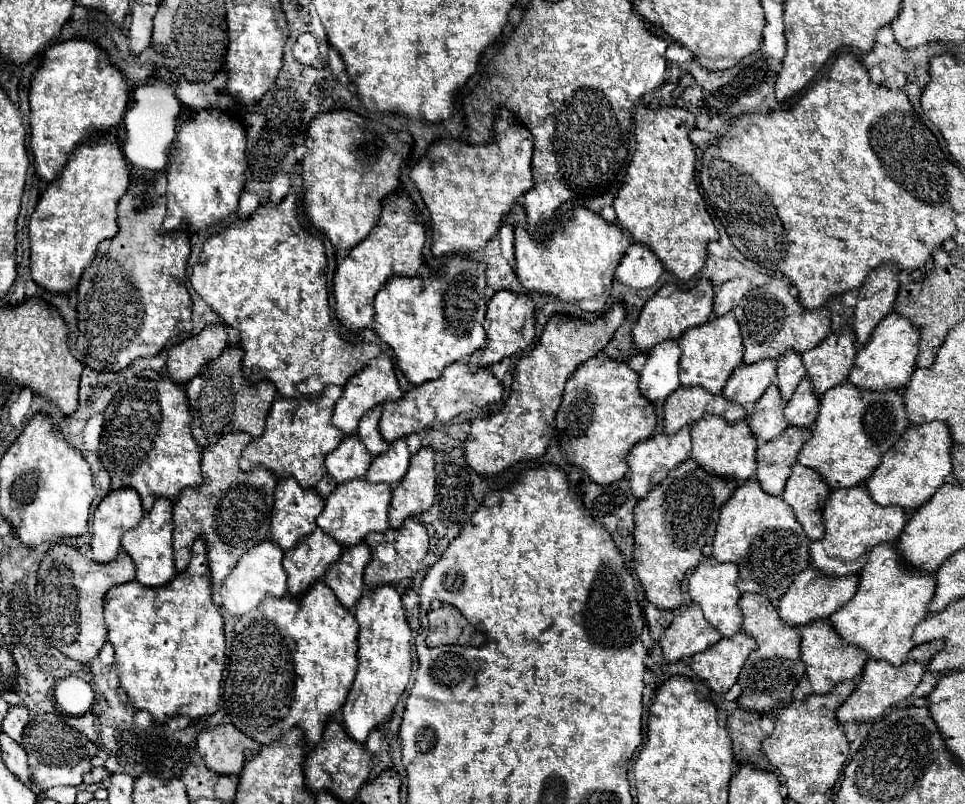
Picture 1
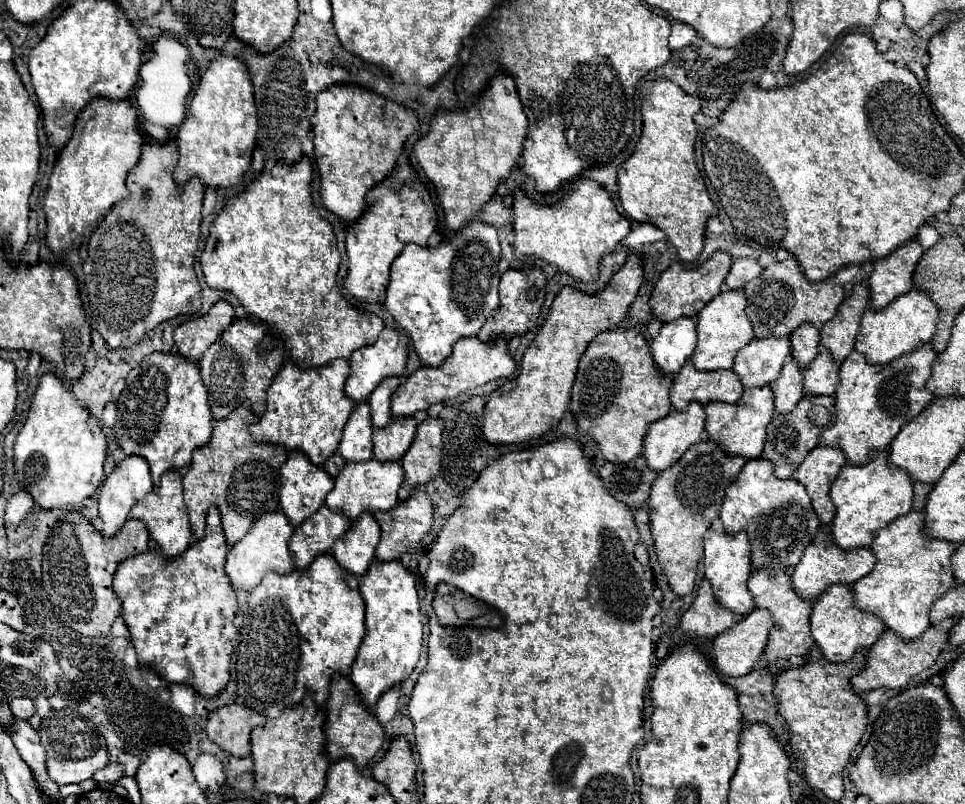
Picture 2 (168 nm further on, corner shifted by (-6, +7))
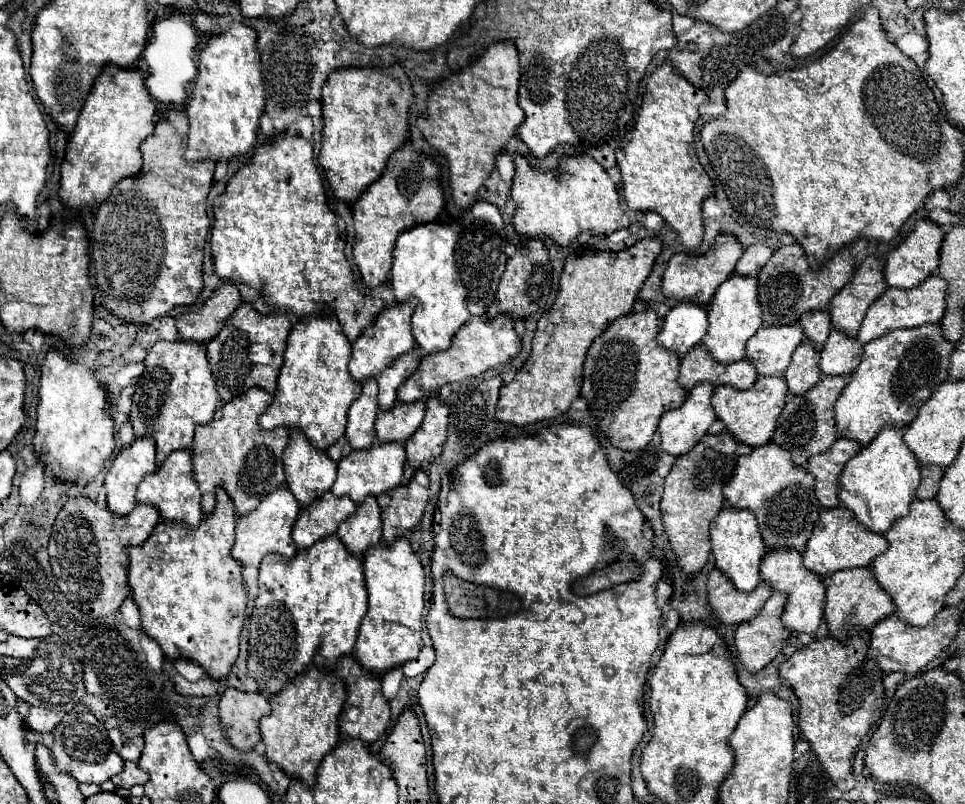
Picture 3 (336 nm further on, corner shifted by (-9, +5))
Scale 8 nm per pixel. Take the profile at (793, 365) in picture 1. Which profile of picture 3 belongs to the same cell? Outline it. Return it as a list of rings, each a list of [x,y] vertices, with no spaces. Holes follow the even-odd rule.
[[[807,312],[799,320],[807,340],[813,342],[813,348],[819,352],[831,332],[831,318],[829,312]]]

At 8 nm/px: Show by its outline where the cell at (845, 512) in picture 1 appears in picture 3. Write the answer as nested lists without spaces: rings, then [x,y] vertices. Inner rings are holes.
[[[885,426],[885,430],[881,430],[867,448],[845,464],[839,476],[839,500],[843,508],[853,512],[855,520],[863,528],[873,534],[885,534],[895,520],[909,514],[919,478],[919,464],[903,442],[903,428]]]

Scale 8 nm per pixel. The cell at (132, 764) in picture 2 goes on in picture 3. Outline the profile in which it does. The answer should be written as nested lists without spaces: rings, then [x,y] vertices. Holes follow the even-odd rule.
[[[125,742],[125,744],[123,744],[123,748],[119,750],[119,756],[121,756],[123,760],[137,762],[137,760],[139,760],[139,756],[141,756],[141,750],[139,750],[135,744],[131,744],[131,742]]]

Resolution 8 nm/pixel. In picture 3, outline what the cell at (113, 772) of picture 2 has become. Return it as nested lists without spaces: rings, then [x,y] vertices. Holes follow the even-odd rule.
[[[125,762],[125,768],[123,772],[119,772],[117,776],[111,778],[111,782],[117,786],[117,788],[131,788],[135,784],[145,784],[149,780],[147,774],[141,772],[141,768],[133,762]]]

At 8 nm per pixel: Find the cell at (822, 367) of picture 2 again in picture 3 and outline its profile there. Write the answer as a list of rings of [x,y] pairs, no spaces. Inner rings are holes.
[[[831,330],[821,350],[821,360],[819,360],[821,376],[851,374],[857,368],[861,354],[863,354],[863,346],[855,338],[849,338],[843,332]]]

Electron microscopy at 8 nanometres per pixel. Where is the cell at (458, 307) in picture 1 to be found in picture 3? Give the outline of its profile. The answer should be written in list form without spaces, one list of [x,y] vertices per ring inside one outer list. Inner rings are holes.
[[[477,200],[457,222],[421,224],[403,232],[397,238],[393,250],[395,260],[391,268],[391,286],[397,302],[403,304],[409,302],[411,298],[417,300],[411,318],[411,330],[419,348],[425,354],[447,350],[455,332],[461,326],[465,326],[471,318],[483,316],[487,312],[487,306],[491,304],[491,300],[495,300],[497,284],[505,272],[505,262],[507,262],[505,248],[507,248],[507,234],[505,234],[505,222],[501,218],[501,212],[497,210],[497,206],[481,200]]]

